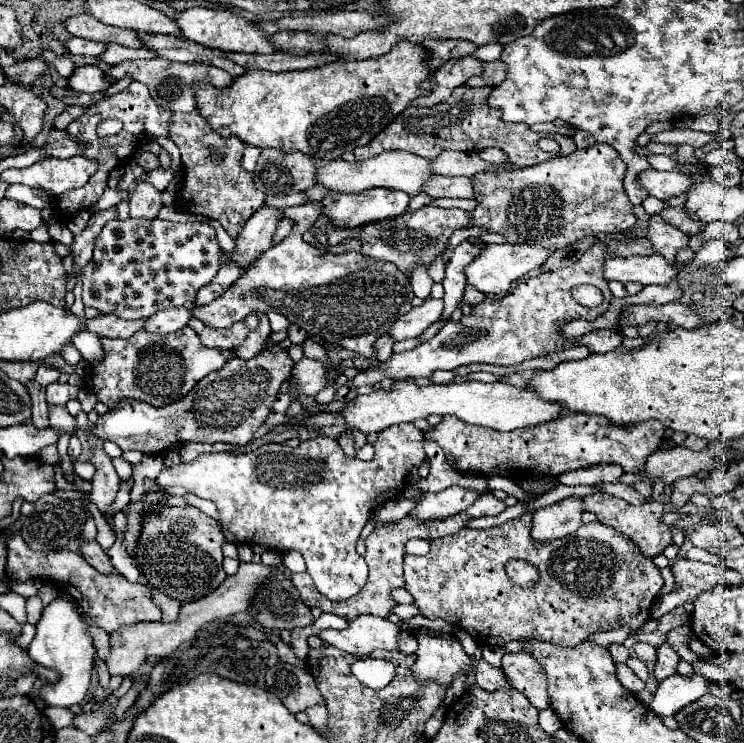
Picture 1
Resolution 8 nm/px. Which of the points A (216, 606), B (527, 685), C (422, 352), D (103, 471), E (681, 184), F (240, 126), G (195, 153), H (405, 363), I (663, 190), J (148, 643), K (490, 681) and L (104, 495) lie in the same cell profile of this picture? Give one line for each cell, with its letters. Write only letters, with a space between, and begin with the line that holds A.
A J
B
C H
D L
E I
F
G
K

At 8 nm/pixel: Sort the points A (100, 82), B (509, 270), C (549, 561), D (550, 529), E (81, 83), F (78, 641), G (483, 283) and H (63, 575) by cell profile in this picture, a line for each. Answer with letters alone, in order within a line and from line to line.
A E
B G
C
D
F
H

